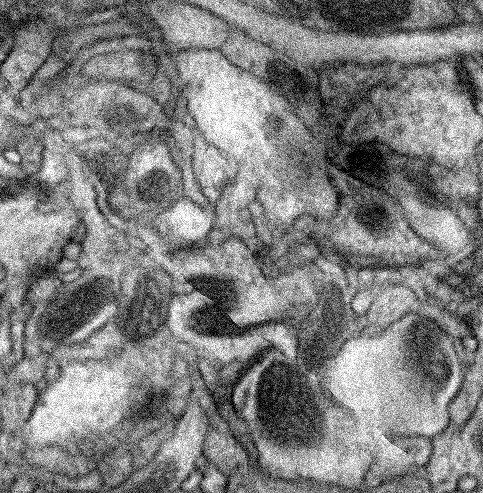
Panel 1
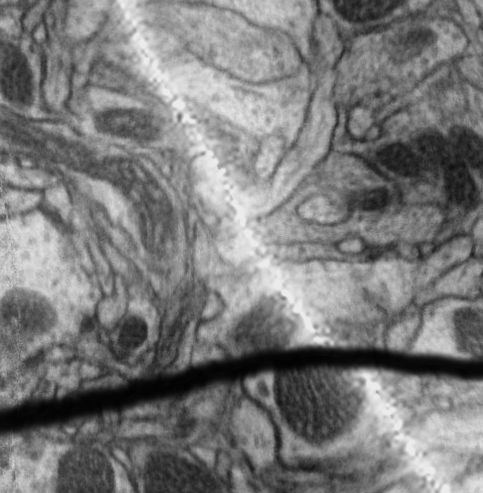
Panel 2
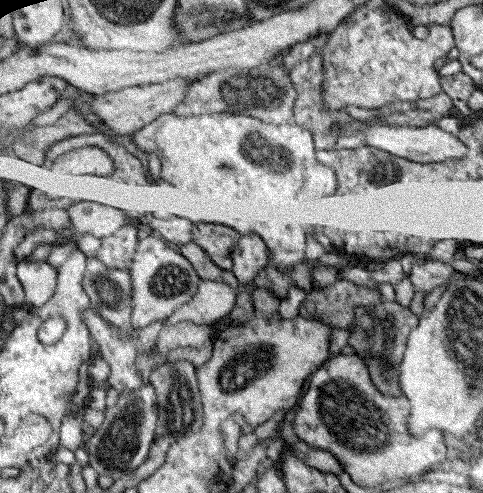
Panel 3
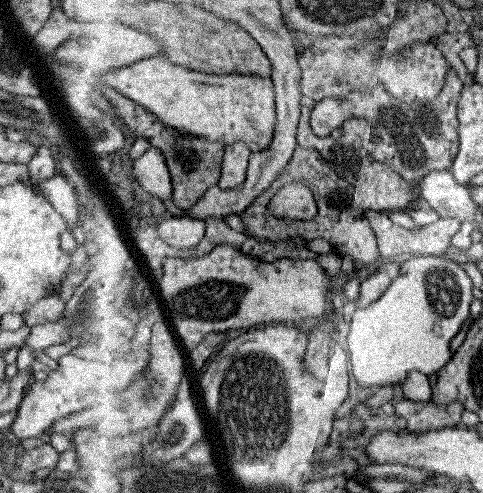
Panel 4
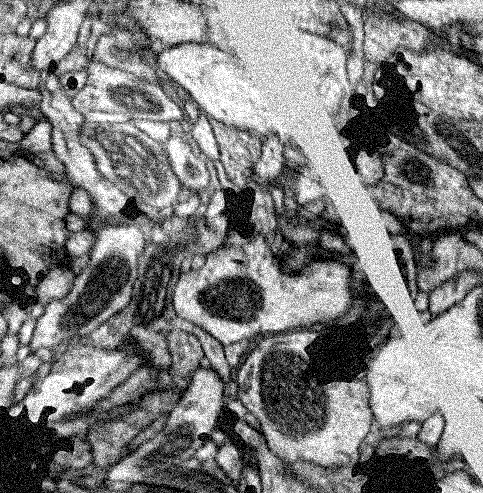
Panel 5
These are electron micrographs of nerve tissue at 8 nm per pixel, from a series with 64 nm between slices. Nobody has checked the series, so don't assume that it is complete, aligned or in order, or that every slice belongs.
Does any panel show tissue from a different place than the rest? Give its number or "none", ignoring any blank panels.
none

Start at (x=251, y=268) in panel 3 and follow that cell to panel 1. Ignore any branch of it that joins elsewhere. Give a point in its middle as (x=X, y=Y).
(x=236, y=196)

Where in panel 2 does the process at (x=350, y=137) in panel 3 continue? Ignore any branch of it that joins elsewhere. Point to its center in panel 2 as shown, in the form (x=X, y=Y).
(x=460, y=163)

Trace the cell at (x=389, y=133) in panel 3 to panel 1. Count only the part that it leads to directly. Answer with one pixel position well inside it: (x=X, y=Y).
(x=439, y=226)

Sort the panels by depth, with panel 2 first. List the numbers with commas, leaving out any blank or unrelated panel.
2, 4, 5, 1, 3

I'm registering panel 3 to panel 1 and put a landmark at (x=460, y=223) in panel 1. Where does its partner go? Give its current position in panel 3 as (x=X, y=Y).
(x=456, y=135)

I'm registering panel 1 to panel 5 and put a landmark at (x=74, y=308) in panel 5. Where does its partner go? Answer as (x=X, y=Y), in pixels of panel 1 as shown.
(x=62, y=312)

